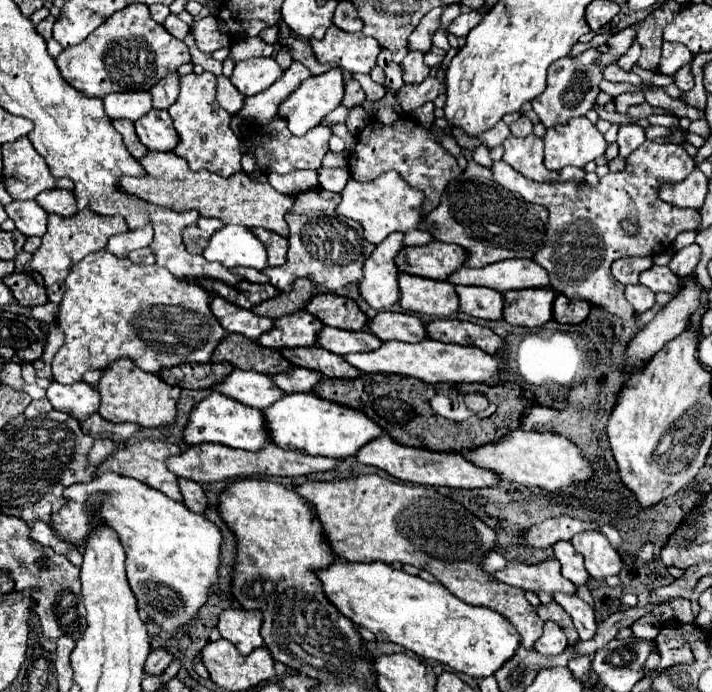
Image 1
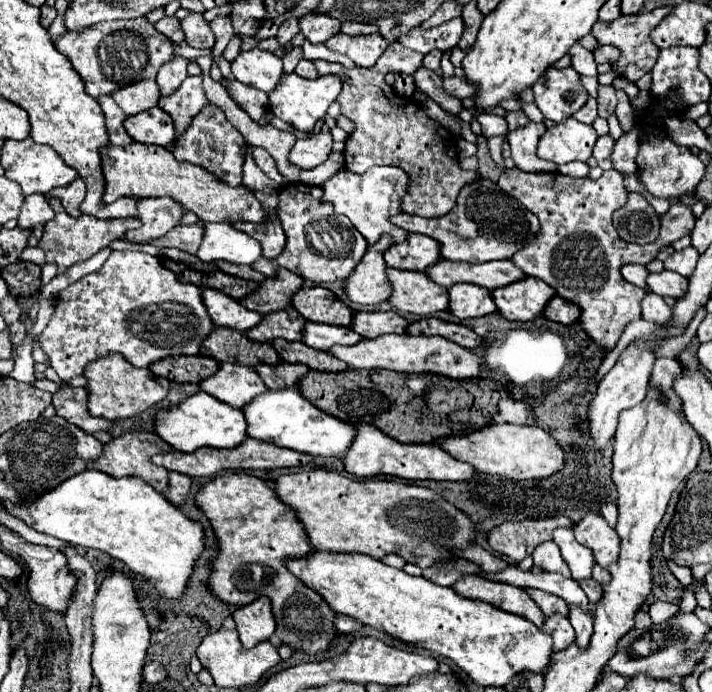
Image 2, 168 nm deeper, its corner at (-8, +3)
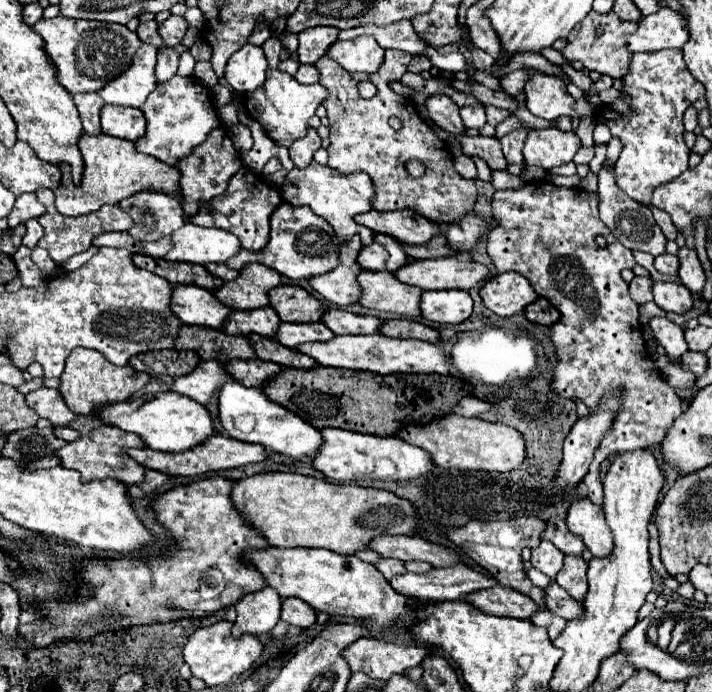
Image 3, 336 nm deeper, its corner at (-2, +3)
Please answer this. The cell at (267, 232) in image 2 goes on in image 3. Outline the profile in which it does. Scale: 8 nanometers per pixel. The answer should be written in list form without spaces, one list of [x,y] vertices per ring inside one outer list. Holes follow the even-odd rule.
[[[240,167],[240,171],[232,177],[226,193],[222,193],[220,197],[214,197],[206,205],[200,205],[198,213],[188,217],[188,221],[200,227],[218,227],[218,229],[230,231],[232,235],[238,237],[244,249],[250,249],[250,251],[262,249],[270,237],[270,215],[282,203],[282,197],[276,187],[268,183],[256,183],[256,181],[266,181],[266,179],[262,173],[256,173],[248,167]]]

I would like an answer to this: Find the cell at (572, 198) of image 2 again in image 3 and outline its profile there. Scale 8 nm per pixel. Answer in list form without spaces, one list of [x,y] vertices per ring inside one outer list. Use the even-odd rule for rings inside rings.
[[[540,179],[526,183],[516,191],[496,191],[492,197],[492,217],[496,227],[488,233],[488,255],[496,271],[516,271],[524,275],[536,289],[538,297],[548,299],[560,313],[560,319],[550,327],[550,339],[558,357],[550,389],[562,399],[582,401],[590,413],[596,413],[596,405],[600,405],[604,397],[614,395],[616,391],[624,393],[614,423],[602,437],[598,449],[594,451],[590,471],[582,479],[588,487],[588,499],[596,505],[602,505],[600,463],[610,455],[658,445],[672,427],[674,419],[682,413],[682,401],[676,397],[674,389],[664,383],[654,359],[648,355],[648,351],[644,351],[644,337],[638,323],[638,305],[628,293],[628,283],[620,277],[622,269],[632,269],[636,265],[634,255],[630,249],[618,243],[610,229],[606,229],[606,225],[600,221],[596,193],[586,193],[578,187],[558,189]],[[598,235],[606,239],[604,247],[596,243]]]

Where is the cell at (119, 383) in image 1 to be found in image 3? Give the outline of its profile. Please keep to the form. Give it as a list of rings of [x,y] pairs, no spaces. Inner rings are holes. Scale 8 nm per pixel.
[[[76,347],[66,357],[66,367],[64,367],[62,375],[60,375],[58,391],[60,391],[64,403],[68,405],[68,409],[72,413],[90,415],[100,405],[130,399],[132,393],[136,393],[138,389],[142,389],[142,385],[148,383],[148,379],[150,379],[148,373],[138,373],[130,365],[124,365],[124,367],[112,365],[104,355],[100,355],[100,353],[92,351],[92,349]]]

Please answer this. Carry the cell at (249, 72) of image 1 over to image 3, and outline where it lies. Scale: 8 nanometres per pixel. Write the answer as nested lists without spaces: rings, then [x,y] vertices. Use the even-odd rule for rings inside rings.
[[[246,43],[240,51],[236,51],[228,65],[226,65],[226,83],[238,91],[238,93],[248,93],[252,89],[258,89],[264,79],[266,79],[266,57],[262,47]]]

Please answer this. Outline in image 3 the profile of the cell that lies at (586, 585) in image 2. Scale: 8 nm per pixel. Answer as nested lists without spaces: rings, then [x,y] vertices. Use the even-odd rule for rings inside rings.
[[[566,555],[564,567],[556,575],[556,583],[566,589],[574,601],[584,601],[584,593],[588,591],[586,569],[588,563],[580,555]]]

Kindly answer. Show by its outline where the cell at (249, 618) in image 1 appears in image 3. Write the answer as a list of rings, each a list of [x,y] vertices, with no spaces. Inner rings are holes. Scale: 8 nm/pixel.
[[[264,587],[260,591],[244,595],[236,603],[236,621],[232,625],[232,635],[262,635],[270,633],[272,627],[280,619],[280,605],[282,599],[272,587]]]

